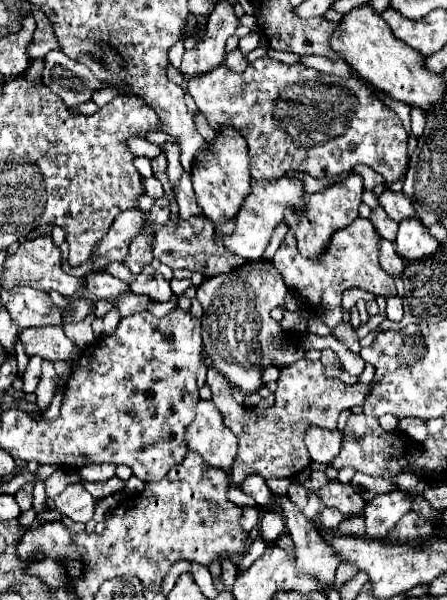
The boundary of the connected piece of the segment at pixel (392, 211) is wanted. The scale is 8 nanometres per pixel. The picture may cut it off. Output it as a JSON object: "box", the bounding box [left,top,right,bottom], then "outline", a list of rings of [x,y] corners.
{"box":[379,188,415,222],"outline":[[[387,188],[387,190],[379,196],[379,204],[381,204],[381,208],[389,214],[389,218],[393,218],[393,220],[397,220],[397,222],[415,216],[411,198],[407,198],[403,192],[393,192],[393,190]]]}

